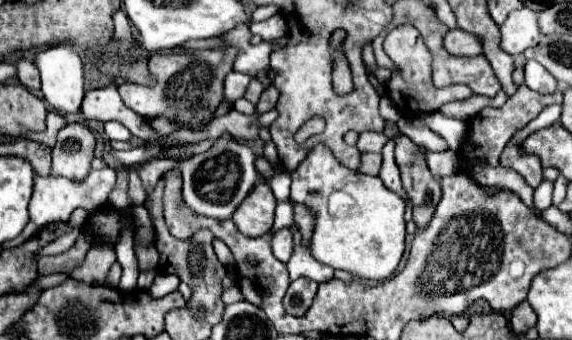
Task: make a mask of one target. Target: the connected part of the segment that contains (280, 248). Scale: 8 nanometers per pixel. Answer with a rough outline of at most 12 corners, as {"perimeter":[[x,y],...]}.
{"perimeter":[[288,228],[270,236],[274,256],[288,262],[294,240]]}

